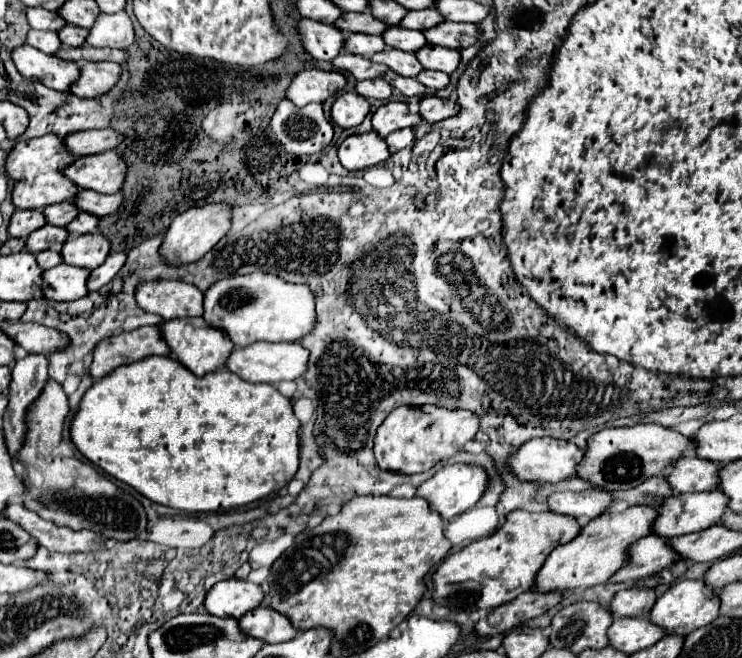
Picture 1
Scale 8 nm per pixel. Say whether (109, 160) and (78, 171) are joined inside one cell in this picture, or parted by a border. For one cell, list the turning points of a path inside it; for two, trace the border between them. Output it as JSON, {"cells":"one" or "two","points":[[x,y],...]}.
{"cells":"one","points":[[95,171]]}

